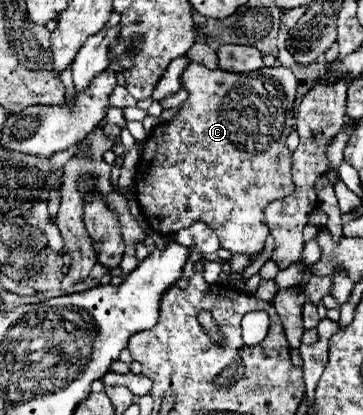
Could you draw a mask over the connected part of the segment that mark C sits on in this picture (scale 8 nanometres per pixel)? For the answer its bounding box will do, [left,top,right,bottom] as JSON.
[135,62,297,258]

